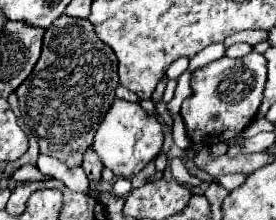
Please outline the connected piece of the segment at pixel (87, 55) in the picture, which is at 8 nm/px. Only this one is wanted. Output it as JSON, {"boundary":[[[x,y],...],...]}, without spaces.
{"boundary":[[[58,18],[50,30],[44,34],[42,44],[42,56],[36,62],[32,74],[28,80],[24,80],[16,94],[20,100],[22,120],[30,128],[30,132],[36,136],[40,152],[48,154],[52,158],[58,158],[66,166],[74,168],[82,164],[84,150],[92,144],[94,132],[98,130],[100,122],[104,120],[106,112],[110,110],[112,102],[116,100],[116,88],[118,88],[118,60],[110,46],[106,46],[94,32],[94,26],[88,20],[78,18]]]}

